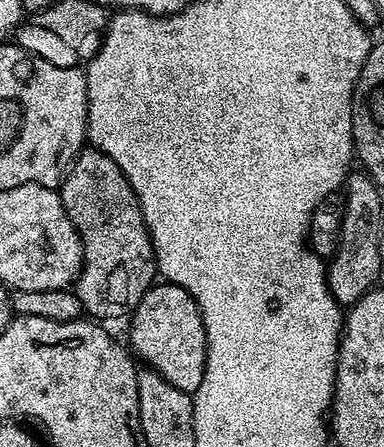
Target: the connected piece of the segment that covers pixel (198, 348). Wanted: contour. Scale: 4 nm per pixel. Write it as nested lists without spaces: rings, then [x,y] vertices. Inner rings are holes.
[[[155,283],[141,295],[141,303],[131,312],[131,341],[129,349],[144,366],[155,369],[173,387],[195,394],[201,387],[207,362],[207,336],[201,311],[181,287],[170,283]]]

